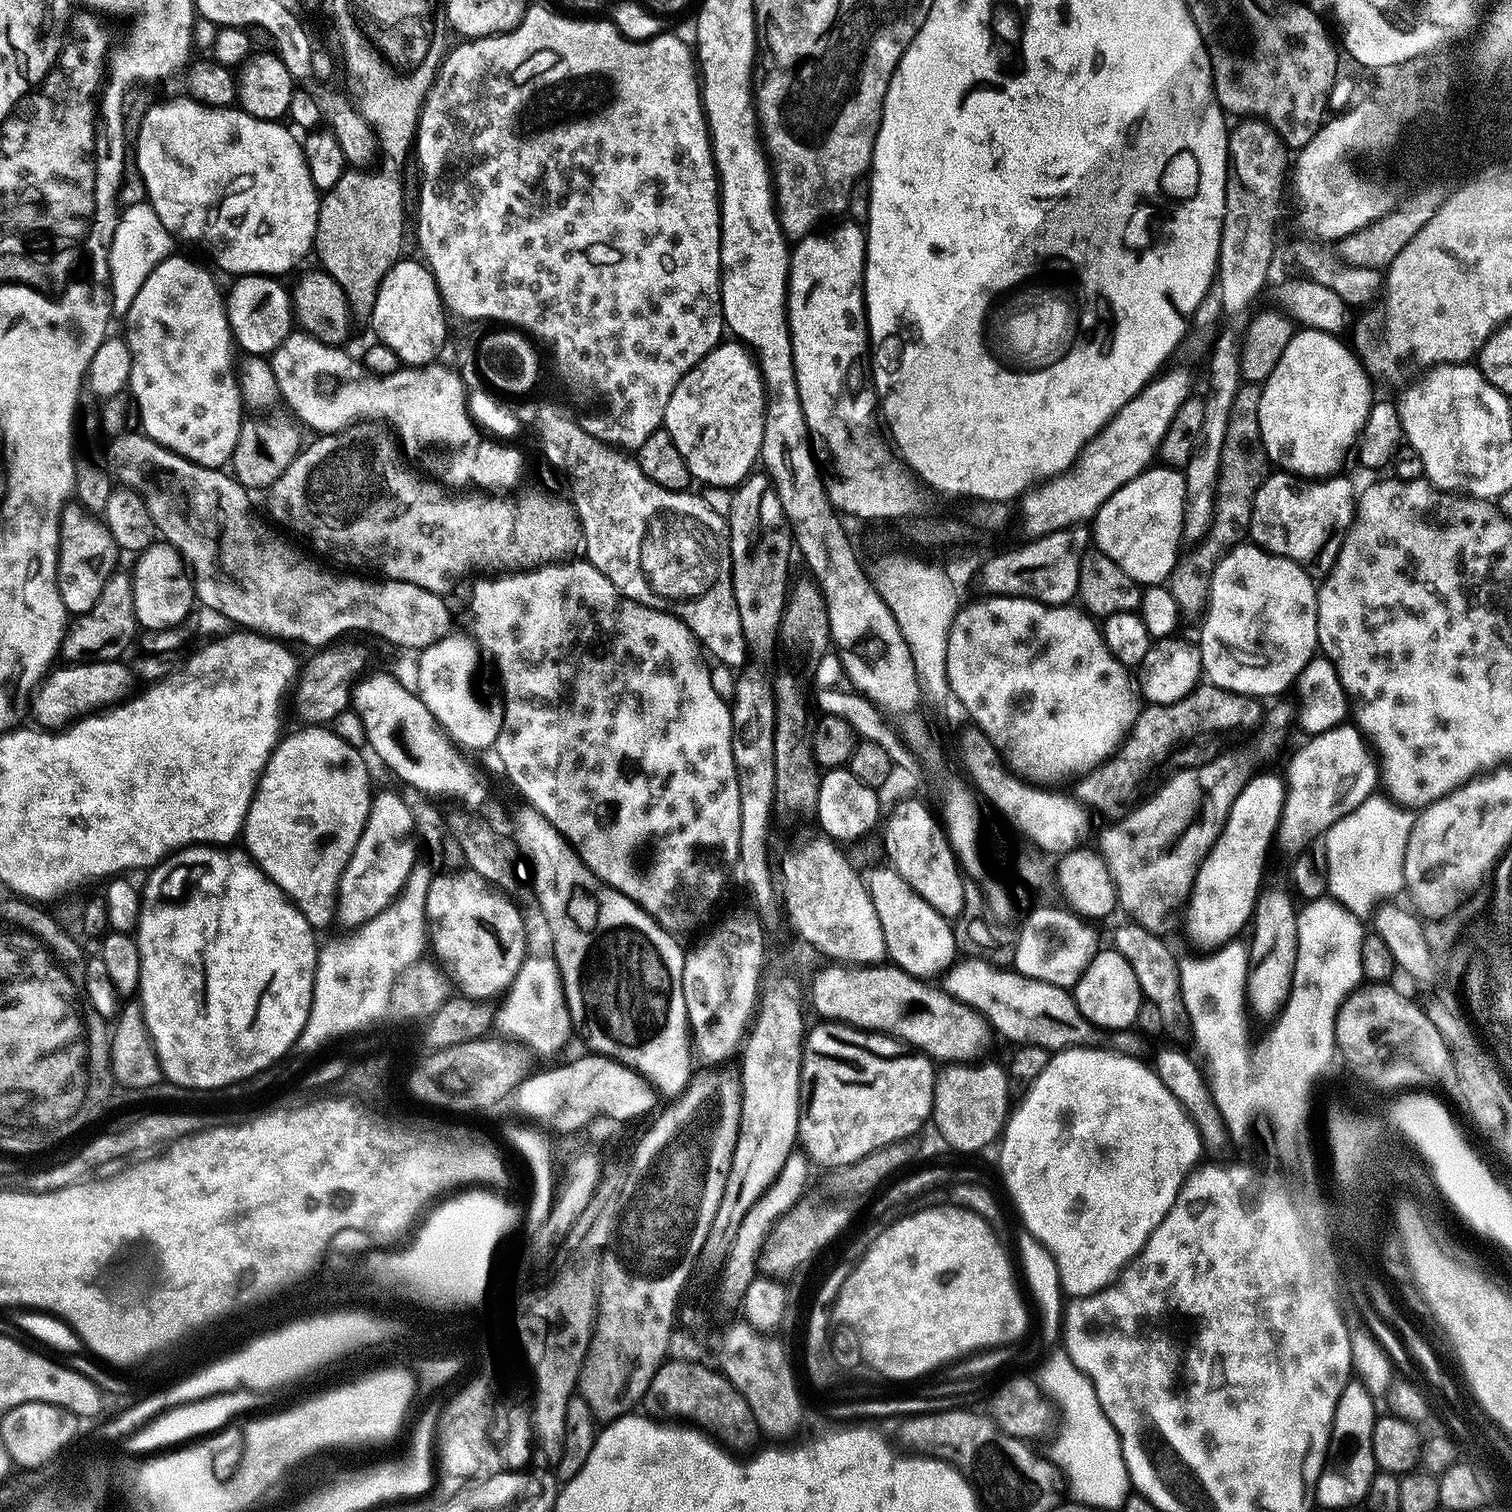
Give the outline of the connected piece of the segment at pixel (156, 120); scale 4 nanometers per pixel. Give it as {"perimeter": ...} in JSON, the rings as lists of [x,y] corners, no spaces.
{"perimeter":[[[183,98],[184,100],[168,100],[165,104],[156,104],[144,117],[140,120],[140,129],[136,132],[136,168],[140,171],[140,176],[144,179],[144,188],[148,191],[148,196],[146,196],[147,203],[151,204],[154,212],[161,219],[162,226],[166,228],[168,232],[172,234],[173,237],[179,238],[181,240],[197,240],[206,251],[212,255],[212,260],[221,268],[224,272],[236,272],[237,277],[241,276],[271,276],[273,278],[283,277],[283,272],[288,272],[304,255],[311,253],[313,251],[316,242],[316,223],[318,222],[318,210],[320,209],[320,198],[321,193],[314,186],[312,179],[310,178],[310,170],[308,169],[308,163],[304,157],[304,149],[302,147],[301,141],[299,139],[295,140],[290,133],[287,132],[283,127],[283,123],[277,122],[275,120],[256,120],[250,114],[246,114],[238,106],[229,106],[226,108],[205,108],[204,105],[199,104],[196,100],[191,98]]]}

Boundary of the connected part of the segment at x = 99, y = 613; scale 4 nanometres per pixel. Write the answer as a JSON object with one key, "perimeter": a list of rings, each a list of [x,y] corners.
{"perimeter":[[[117,570],[106,582],[98,602],[88,612],[79,613],[65,631],[62,656],[68,662],[116,662],[138,636],[132,578],[127,571]]]}

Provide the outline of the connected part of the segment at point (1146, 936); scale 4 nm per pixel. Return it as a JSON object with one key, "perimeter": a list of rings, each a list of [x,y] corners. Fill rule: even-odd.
{"perimeter":[[[1126,922],[1126,925],[1120,927],[1114,934],[1113,947],[1120,952],[1127,961],[1130,961],[1134,976],[1138,978],[1138,984],[1143,999],[1156,1007],[1161,1012],[1161,1021],[1163,1033],[1167,1035],[1174,1032],[1185,1031],[1188,1028],[1188,1015],[1186,1014],[1185,1003],[1182,1002],[1181,996],[1181,978],[1180,978],[1180,962],[1176,960],[1173,952],[1168,948],[1168,943],[1163,937],[1156,936],[1152,932],[1146,930],[1140,924]]]}

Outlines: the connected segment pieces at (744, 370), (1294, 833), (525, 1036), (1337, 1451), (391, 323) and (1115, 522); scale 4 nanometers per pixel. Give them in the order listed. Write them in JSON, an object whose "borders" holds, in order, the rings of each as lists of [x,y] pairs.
{"borders":[[[[721,342],[710,349],[696,365],[674,386],[662,427],[674,438],[678,454],[686,458],[693,481],[707,487],[735,489],[748,479],[757,467],[764,429],[764,380],[760,377],[755,359],[745,345],[739,342]]],[[[1345,722],[1336,728],[1319,732],[1305,741],[1305,744],[1293,754],[1292,761],[1288,764],[1284,808],[1281,810],[1280,824],[1277,825],[1274,835],[1275,843],[1277,845],[1280,843],[1286,851],[1292,852],[1291,854],[1307,849],[1308,842],[1315,836],[1323,837],[1332,824],[1354,811],[1378,788],[1378,764],[1359,728]]],[[[532,954],[523,965],[505,995],[505,1002],[494,1014],[494,1024],[501,1035],[524,1043],[531,1051],[552,1054],[558,1051],[573,1033],[568,1003],[560,980],[560,971],[554,956]]],[[[1349,1379],[1348,1385],[1338,1398],[1338,1406],[1332,1419],[1332,1433],[1328,1439],[1328,1454],[1324,1471],[1316,1483],[1315,1503],[1324,1508],[1352,1508],[1364,1504],[1364,1495],[1370,1490],[1370,1482],[1377,1474],[1374,1458],[1374,1426],[1378,1419],[1378,1409],[1366,1394],[1360,1381]]],[[[401,258],[385,274],[370,321],[370,327],[376,331],[375,339],[390,346],[404,366],[433,363],[439,357],[436,355],[443,350],[444,339],[448,336],[448,324],[444,321],[446,309],[436,289],[436,279],[419,259],[416,260]]],[[[1167,466],[1149,467],[1138,478],[1126,482],[1108,501],[1098,509],[1094,517],[1094,544],[1106,558],[1110,558],[1131,580],[1141,586],[1164,584],[1171,577],[1172,569],[1181,555],[1182,537],[1184,534],[1184,503],[1187,498],[1185,473]]]]}

